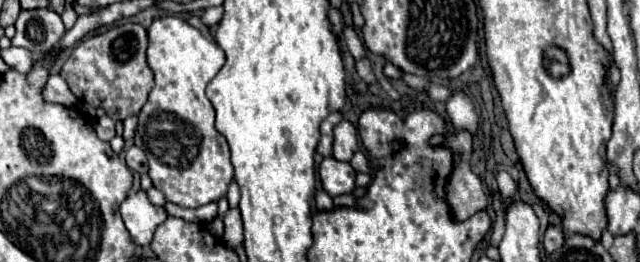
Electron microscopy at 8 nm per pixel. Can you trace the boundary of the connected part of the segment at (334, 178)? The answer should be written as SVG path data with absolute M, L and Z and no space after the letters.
M335 157L323 159L319 167L319 177L321 177L323 189L331 197L347 195L347 193L353 193L355 189L355 169L349 163L337 161Z

